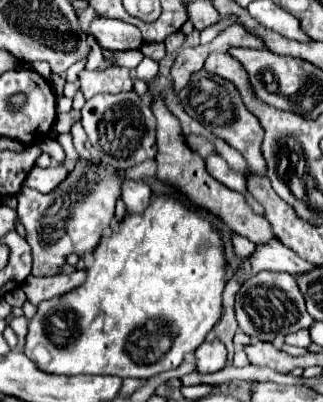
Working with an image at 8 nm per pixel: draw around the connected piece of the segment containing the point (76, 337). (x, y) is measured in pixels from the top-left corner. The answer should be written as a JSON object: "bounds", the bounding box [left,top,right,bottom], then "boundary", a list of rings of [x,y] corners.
{"bounds":[25,196,227,378],"boundary":[[[153,196],[151,204],[149,204],[149,210],[145,210],[143,214],[133,214],[133,216],[127,214],[125,220],[119,224],[119,230],[113,232],[109,238],[103,238],[99,242],[93,256],[95,256],[95,262],[87,270],[85,284],[81,284],[79,288],[75,288],[75,290],[71,290],[63,296],[41,302],[37,306],[37,314],[29,320],[25,354],[43,372],[67,374],[67,376],[77,374],[77,372],[91,372],[91,374],[111,374],[111,376],[119,376],[119,378],[151,378],[155,374],[177,368],[183,362],[183,356],[187,352],[197,350],[197,346],[205,340],[207,332],[215,326],[215,322],[221,316],[221,292],[223,292],[225,282],[227,282],[227,274],[225,274],[227,262],[225,262],[225,256],[223,256],[221,236],[213,230],[209,220],[205,220],[201,214],[197,214],[197,210],[189,210],[189,206],[185,206],[183,202],[179,202],[175,198]]]}

